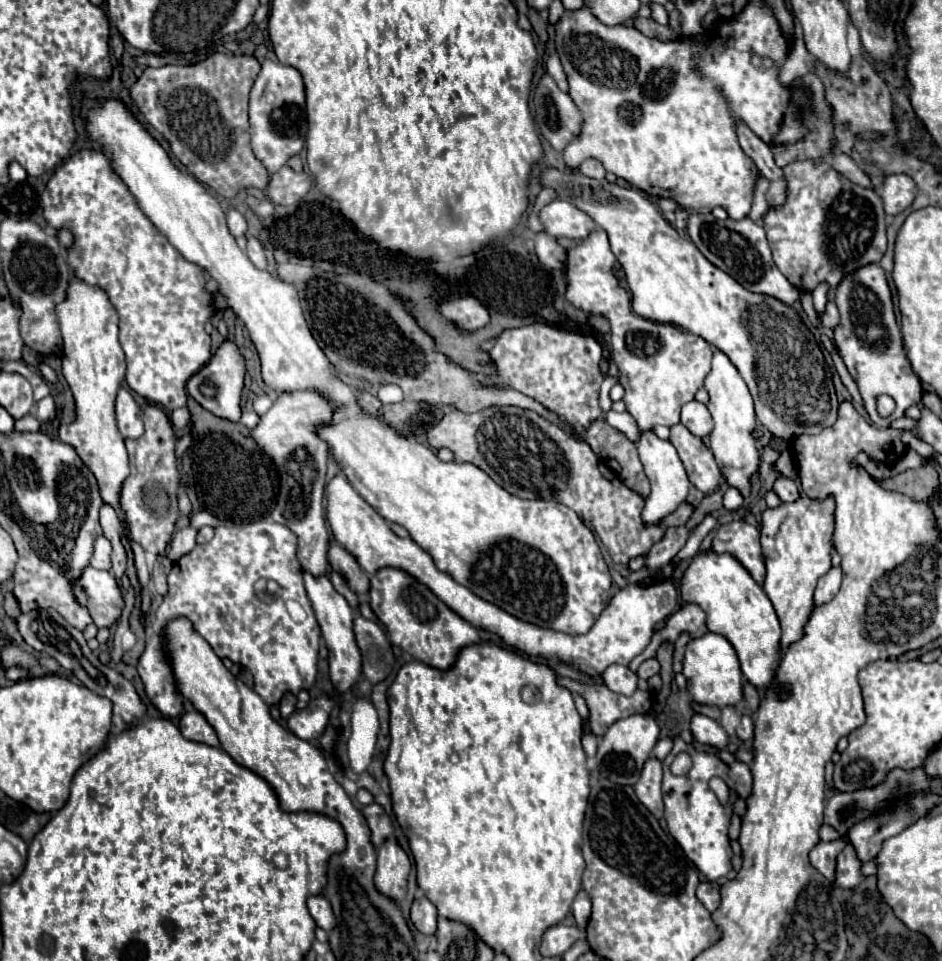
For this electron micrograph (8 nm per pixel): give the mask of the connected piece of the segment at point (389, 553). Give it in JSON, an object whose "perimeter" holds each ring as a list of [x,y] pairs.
{"perimeter":[[[337,476],[327,484],[327,518],[331,524],[331,530],[337,538],[337,542],[357,558],[361,568],[369,572],[371,576],[381,568],[399,568],[407,574],[411,574],[415,580],[425,584],[439,600],[443,600],[451,610],[455,610],[463,620],[469,624],[497,634],[507,648],[515,648],[517,652],[523,652],[527,656],[541,656],[545,660],[559,658],[565,664],[573,666],[575,670],[587,674],[587,676],[601,676],[609,664],[629,664],[635,656],[639,656],[647,644],[651,642],[655,624],[665,620],[669,614],[673,614],[677,606],[677,586],[671,578],[659,580],[651,586],[637,586],[629,584],[621,588],[609,602],[609,606],[601,612],[597,622],[587,634],[563,634],[549,628],[539,628],[535,624],[523,622],[499,606],[475,596],[469,588],[457,584],[447,572],[441,572],[433,558],[411,538],[399,538],[387,524],[385,518],[381,518],[343,478]]]}

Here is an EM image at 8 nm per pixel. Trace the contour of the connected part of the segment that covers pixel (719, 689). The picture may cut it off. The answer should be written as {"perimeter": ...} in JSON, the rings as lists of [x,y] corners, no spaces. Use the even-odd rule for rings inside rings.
{"perimeter":[[[707,632],[703,638],[695,638],[685,648],[683,674],[689,682],[689,692],[697,704],[707,706],[737,706],[743,700],[743,674],[739,668],[733,646],[721,634]]]}

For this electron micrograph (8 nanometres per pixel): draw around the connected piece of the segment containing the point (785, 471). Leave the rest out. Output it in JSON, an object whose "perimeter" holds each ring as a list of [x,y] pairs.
{"perimeter":[[[783,452],[783,454],[779,456],[775,468],[779,470],[779,474],[783,474],[783,476],[787,476],[787,478],[793,478],[793,480],[797,478],[797,472],[795,472],[795,466],[793,466],[793,458],[791,458],[789,452]]]}

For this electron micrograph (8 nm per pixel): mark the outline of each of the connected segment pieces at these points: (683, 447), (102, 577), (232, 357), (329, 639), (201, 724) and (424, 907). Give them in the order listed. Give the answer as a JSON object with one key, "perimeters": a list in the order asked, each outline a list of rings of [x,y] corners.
{"perimeters":[[[[675,424],[671,426],[669,442],[677,448],[679,458],[687,468],[691,484],[705,494],[713,492],[721,482],[721,472],[715,464],[711,450],[703,444],[703,440],[693,436],[683,424]]],[[[85,566],[81,576],[71,582],[71,588],[75,600],[87,608],[97,628],[109,628],[119,620],[123,610],[123,596],[111,572]]],[[[225,340],[215,354],[211,356],[211,360],[195,374],[189,378],[187,382],[187,392],[209,412],[213,412],[219,418],[227,418],[231,422],[239,422],[241,418],[241,394],[243,394],[243,386],[245,386],[245,374],[247,374],[247,364],[245,364],[245,356],[241,354],[241,348],[237,346],[237,342]]],[[[303,571],[303,581],[307,596],[309,596],[311,604],[313,604],[317,622],[321,626],[323,640],[325,640],[327,650],[329,650],[329,656],[327,656],[327,660],[329,660],[329,678],[333,682],[335,692],[339,696],[343,696],[361,678],[361,652],[359,652],[359,646],[357,646],[355,634],[353,634],[353,620],[355,620],[353,610],[347,604],[347,600],[339,592],[335,592],[335,588],[331,586],[327,576],[315,578],[309,572]]],[[[195,710],[185,712],[179,720],[179,730],[187,740],[195,740],[195,742],[205,742],[209,746],[219,746],[217,734],[215,730],[211,730],[209,722]]],[[[417,888],[415,892],[415,900],[411,906],[411,922],[421,934],[427,936],[431,936],[437,930],[437,910],[421,888]]]]}

